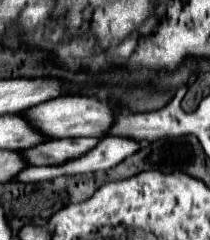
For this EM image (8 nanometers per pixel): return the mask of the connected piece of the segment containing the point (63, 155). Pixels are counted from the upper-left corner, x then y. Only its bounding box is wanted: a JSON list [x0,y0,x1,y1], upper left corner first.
[22,137,100,165]

